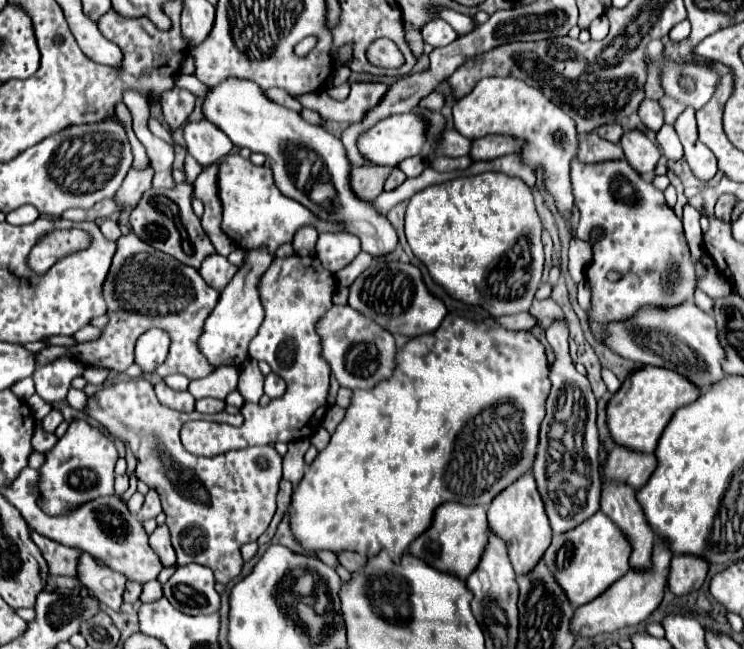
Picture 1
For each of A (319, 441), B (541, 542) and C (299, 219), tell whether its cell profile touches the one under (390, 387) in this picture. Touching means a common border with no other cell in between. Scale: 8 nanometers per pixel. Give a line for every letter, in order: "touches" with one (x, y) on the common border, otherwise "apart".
A: touches (327, 444)
B: touches (510, 486)
C: apart

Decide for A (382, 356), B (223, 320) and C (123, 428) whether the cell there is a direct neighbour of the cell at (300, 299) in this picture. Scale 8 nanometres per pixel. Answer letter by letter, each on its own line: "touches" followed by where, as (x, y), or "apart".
A: touches (320, 340)
B: touches (261, 306)
C: touches (222, 452)

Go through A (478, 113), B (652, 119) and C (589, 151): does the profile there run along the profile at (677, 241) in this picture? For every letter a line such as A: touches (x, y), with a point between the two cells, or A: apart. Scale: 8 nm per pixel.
A: touches (571, 181)
B: apart
C: touches (598, 162)

